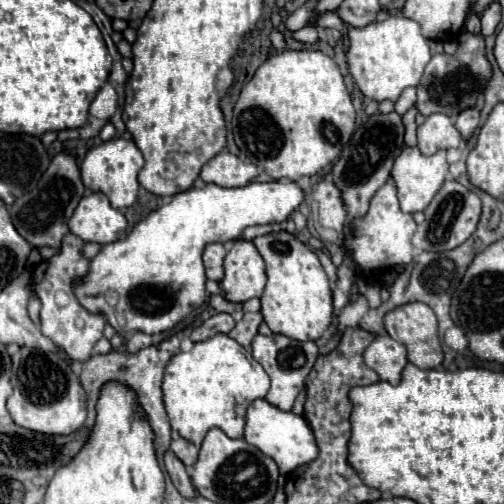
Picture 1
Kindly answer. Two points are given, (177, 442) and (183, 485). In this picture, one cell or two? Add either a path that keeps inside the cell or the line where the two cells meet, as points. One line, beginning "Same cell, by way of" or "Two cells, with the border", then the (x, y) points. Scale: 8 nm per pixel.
Two cells, with the border (170, 451), (172, 451), (187, 466), (188, 470), (190, 470)

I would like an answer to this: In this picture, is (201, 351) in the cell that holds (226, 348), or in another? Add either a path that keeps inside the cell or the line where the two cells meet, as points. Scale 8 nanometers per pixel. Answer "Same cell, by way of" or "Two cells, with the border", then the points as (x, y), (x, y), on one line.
Same cell, by way of (227, 354)

